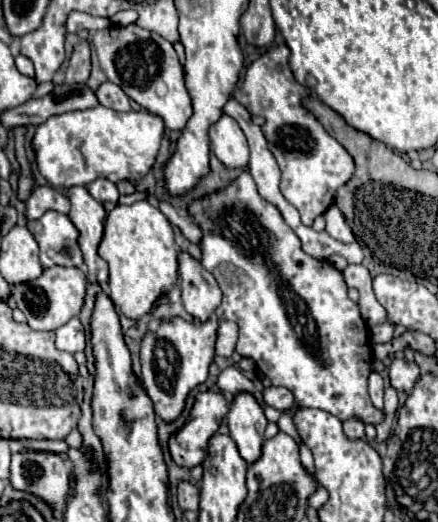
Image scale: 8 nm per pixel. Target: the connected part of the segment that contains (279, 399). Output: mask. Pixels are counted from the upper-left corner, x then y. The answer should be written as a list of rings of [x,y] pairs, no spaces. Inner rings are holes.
[[[271,386],[271,388],[263,390],[263,398],[265,398],[265,402],[267,402],[269,406],[273,406],[273,408],[277,408],[277,410],[281,410],[281,412],[285,412],[285,410],[289,410],[289,408],[295,406],[293,394],[291,394],[287,388],[281,388],[281,386],[279,386],[279,388]]]

